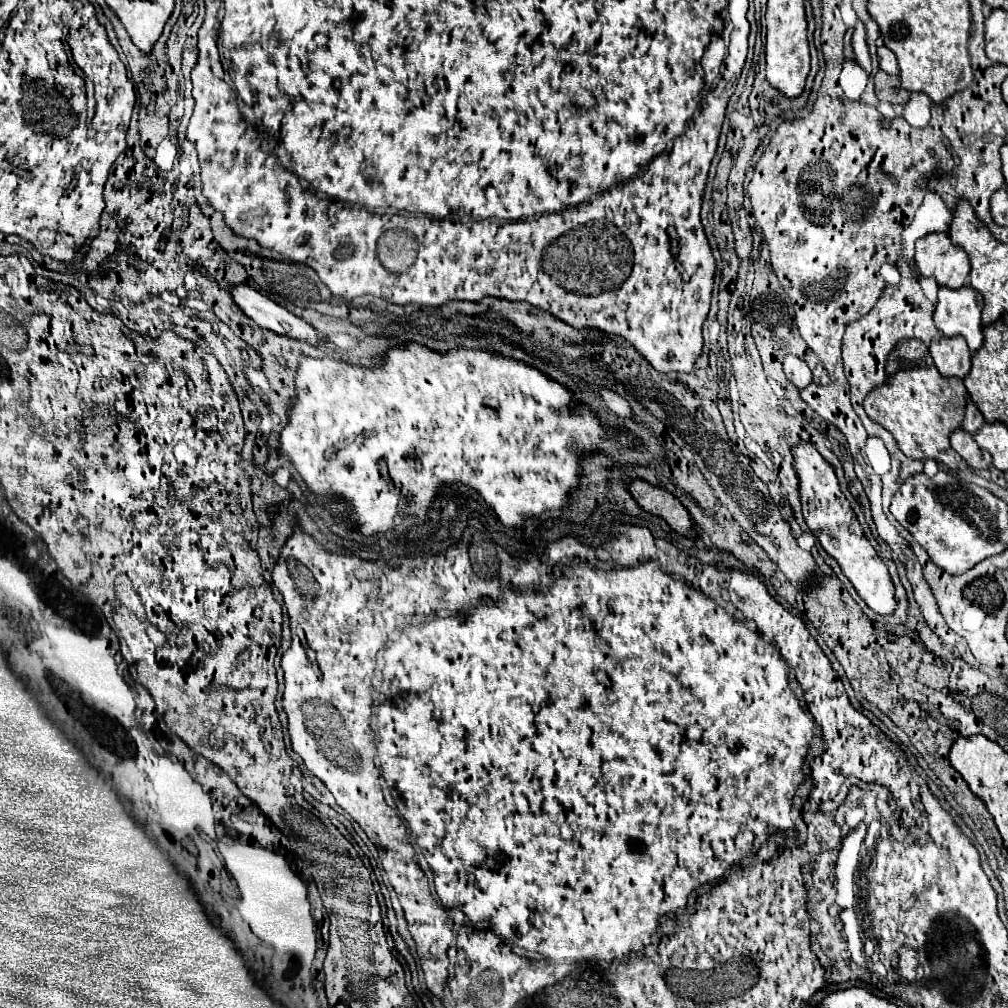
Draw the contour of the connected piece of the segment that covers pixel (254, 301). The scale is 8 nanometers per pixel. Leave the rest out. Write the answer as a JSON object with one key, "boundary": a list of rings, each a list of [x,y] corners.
{"boundary":[[[232,285],[230,297],[246,317],[250,317],[254,323],[258,323],[264,329],[270,329],[274,333],[288,335],[294,339],[302,339],[312,345],[320,341],[312,325],[308,325],[306,321],[290,313],[286,307],[274,303],[272,299],[268,299],[266,295],[262,295],[250,285]]]}

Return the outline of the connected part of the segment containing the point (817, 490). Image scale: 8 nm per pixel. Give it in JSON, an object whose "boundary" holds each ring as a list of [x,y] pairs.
{"boundary":[[[800,443],[792,449],[792,453],[796,461],[794,469],[798,471],[798,477],[802,481],[800,499],[802,499],[804,521],[808,523],[810,531],[818,537],[822,549],[838,561],[844,575],[852,581],[864,603],[878,615],[892,615],[898,605],[894,597],[894,583],[890,579],[886,565],[882,563],[882,559],[866,539],[856,513],[852,511],[850,503],[840,491],[832,465],[816,451],[812,443]]]}

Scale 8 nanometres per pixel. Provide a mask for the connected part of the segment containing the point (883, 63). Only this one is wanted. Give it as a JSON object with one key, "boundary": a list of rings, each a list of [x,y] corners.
{"boundary":[[[884,45],[878,47],[878,63],[880,63],[880,69],[886,71],[888,75],[896,75],[898,73],[898,65],[896,65],[896,55],[886,49]]]}

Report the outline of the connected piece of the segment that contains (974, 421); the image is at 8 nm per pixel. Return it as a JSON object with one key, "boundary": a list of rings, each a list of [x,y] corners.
{"boundary":[[[970,401],[970,403],[966,405],[966,417],[964,417],[964,421],[962,421],[962,429],[968,431],[968,433],[976,433],[984,423],[986,423],[986,419],[984,419],[982,413],[978,411],[978,407]]]}

